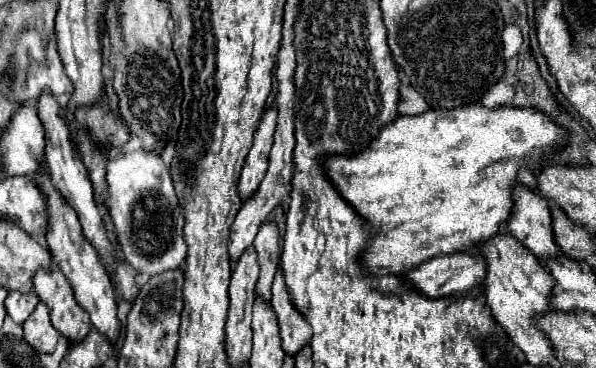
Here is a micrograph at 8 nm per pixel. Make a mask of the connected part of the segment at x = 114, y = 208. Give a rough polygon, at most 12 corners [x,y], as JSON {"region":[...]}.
{"region":[[154,152],[106,164],[104,206],[142,274],[186,258],[184,208]]}

